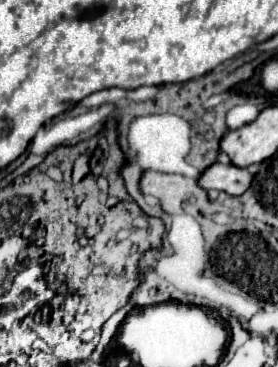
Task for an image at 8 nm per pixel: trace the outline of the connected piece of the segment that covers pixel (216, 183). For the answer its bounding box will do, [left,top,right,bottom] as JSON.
[198,164,252,196]

